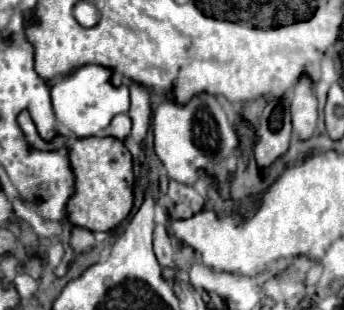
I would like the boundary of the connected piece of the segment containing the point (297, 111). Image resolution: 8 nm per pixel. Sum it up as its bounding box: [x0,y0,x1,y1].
[292,76,318,140]

